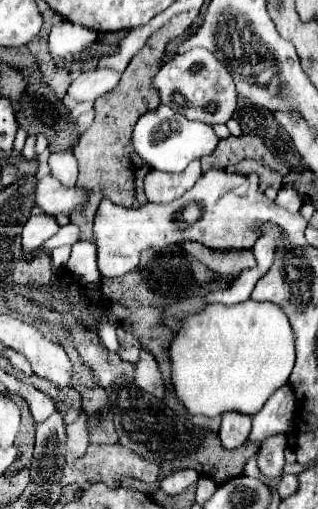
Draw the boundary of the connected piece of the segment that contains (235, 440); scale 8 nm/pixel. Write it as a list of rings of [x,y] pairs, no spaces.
[[[229,411],[223,415],[219,437],[225,449],[237,449],[241,447],[251,431],[251,415]]]

